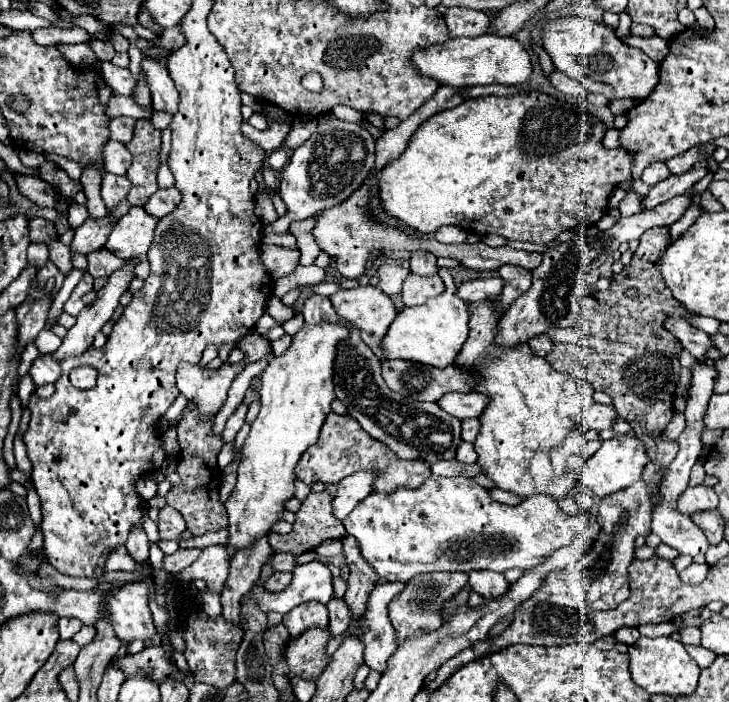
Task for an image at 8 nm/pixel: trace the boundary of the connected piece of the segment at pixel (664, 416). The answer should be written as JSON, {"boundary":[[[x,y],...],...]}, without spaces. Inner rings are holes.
{"boundary":[[[656,226],[646,230],[640,236],[640,244],[638,250],[632,256],[630,266],[626,266],[620,274],[612,276],[610,288],[606,292],[595,292],[585,296],[580,303],[582,312],[580,318],[576,322],[574,328],[578,328],[582,332],[582,340],[576,344],[576,348],[572,344],[554,344],[552,350],[546,356],[546,362],[558,370],[558,372],[566,372],[572,374],[576,378],[582,378],[586,382],[590,382],[590,386],[594,390],[602,390],[612,398],[612,404],[616,408],[616,412],[628,420],[634,426],[636,438],[644,442],[646,446],[646,454],[648,454],[648,464],[644,468],[642,474],[642,482],[646,484],[646,490],[650,492],[650,498],[654,502],[654,506],[660,504],[660,484],[664,480],[664,472],[670,466],[670,462],[676,458],[678,452],[678,442],[676,440],[666,440],[662,436],[662,430],[668,426],[668,422],[674,416],[674,390],[680,378],[680,352],[682,352],[682,344],[678,338],[674,338],[672,332],[668,332],[664,328],[664,318],[684,318],[688,320],[690,314],[688,308],[684,304],[680,304],[672,292],[666,288],[664,280],[662,280],[662,272],[660,272],[660,258],[664,256],[666,248],[670,244],[670,226]],[[629,288],[638,290],[638,298],[630,300],[624,292]]]}

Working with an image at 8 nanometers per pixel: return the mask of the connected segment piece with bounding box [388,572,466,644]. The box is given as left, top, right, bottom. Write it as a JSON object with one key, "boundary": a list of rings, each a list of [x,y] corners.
{"boundary":[[[434,572],[434,574],[418,574],[414,576],[406,588],[392,598],[392,602],[388,604],[388,616],[396,628],[396,636],[398,636],[398,644],[414,634],[418,628],[430,630],[430,628],[438,628],[438,624],[442,624],[442,616],[440,616],[440,606],[452,598],[462,586],[466,586],[466,574],[462,572]]]}

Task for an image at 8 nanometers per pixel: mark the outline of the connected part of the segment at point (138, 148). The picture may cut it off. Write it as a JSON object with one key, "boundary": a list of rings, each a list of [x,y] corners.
{"boundary":[[[138,120],[134,138],[126,144],[126,148],[134,156],[132,166],[126,174],[132,180],[128,202],[132,206],[144,206],[148,198],[158,190],[156,170],[160,152],[160,130],[156,130],[150,120]]]}

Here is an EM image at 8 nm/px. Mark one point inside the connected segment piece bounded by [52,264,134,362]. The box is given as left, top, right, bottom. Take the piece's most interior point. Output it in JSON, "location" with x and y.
{"location":[90,321]}

